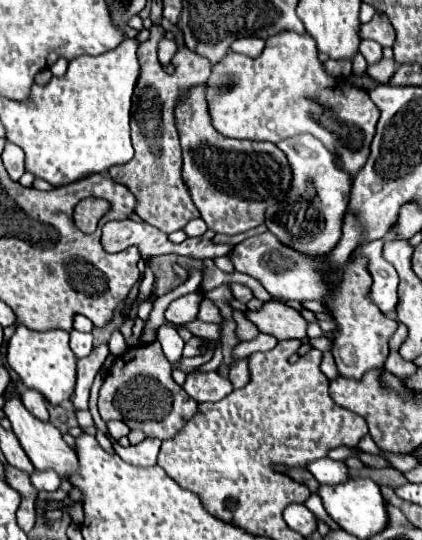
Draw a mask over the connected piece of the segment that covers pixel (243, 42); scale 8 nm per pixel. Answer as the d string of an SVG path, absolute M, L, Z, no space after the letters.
M243 37L243 39L237 39L231 49L235 53L241 53L241 55L247 55L247 57L259 57L261 51L265 47L265 41L259 39L259 37Z

